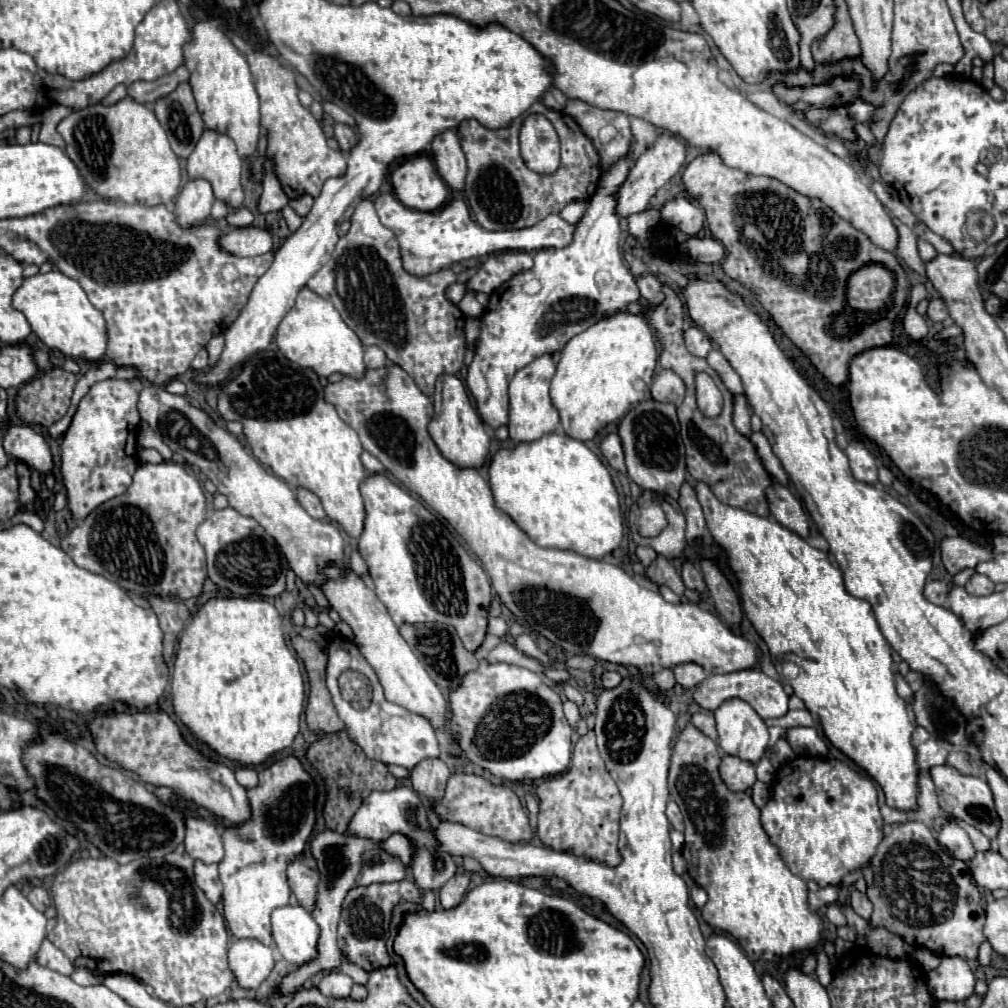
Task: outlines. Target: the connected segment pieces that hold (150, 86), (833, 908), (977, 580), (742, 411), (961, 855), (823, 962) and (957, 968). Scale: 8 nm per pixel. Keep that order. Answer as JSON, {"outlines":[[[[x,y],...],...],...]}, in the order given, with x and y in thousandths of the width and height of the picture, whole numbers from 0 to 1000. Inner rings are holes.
{"outlines":[[[[181,64],[181,66],[177,66],[173,72],[169,72],[169,74],[163,74],[163,76],[159,76],[159,78],[155,78],[155,80],[133,80],[131,84],[127,84],[127,94],[129,96],[133,96],[135,100],[139,100],[139,102],[153,102],[157,96],[163,96],[163,94],[167,94],[169,90],[173,90],[179,82],[183,82],[183,80],[187,80],[187,76],[188,76],[188,72],[187,72],[187,68]]],[[[829,897],[821,898],[819,910],[828,919],[835,919],[840,917],[837,907],[833,904]]],[[[968,568],[968,570],[964,570],[962,576],[958,578],[958,586],[960,586],[962,590],[982,590],[982,588],[986,588],[986,578],[984,578],[980,572]]],[[[730,392],[728,394],[728,422],[734,430],[738,430],[738,434],[746,432],[744,426],[744,408],[742,408],[742,400],[738,392]]],[[[940,814],[935,818],[933,828],[931,828],[931,836],[948,852],[954,854],[962,854],[968,846],[960,826],[948,816],[948,814]]],[[[812,943],[812,959],[810,959],[810,967],[812,967],[812,973],[815,977],[821,977],[825,973],[825,957],[823,957],[823,951],[817,943]]],[[[935,949],[935,955],[921,965],[921,983],[929,987],[931,993],[956,993],[966,985],[966,965],[954,949]]]]}

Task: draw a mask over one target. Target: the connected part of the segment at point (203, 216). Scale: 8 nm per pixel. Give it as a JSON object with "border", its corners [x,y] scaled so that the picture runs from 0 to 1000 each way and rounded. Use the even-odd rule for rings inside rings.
{"border":[[[188,178],[173,201],[175,219],[181,225],[190,225],[192,221],[202,221],[208,213],[212,201],[212,191],[206,180],[202,178]]]}

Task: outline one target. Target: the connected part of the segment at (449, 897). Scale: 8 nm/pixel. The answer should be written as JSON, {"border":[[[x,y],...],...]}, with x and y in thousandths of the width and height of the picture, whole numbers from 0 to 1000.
{"border":[[[450,868],[438,882],[437,882],[437,898],[440,902],[448,902],[452,898],[456,898],[456,894],[460,892],[462,884],[464,884],[466,872],[462,868]]]}

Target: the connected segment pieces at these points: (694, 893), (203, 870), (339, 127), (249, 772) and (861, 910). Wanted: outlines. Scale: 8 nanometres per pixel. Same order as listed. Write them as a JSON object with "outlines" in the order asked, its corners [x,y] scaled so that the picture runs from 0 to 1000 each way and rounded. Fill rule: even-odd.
{"outlines":[[[[688,878],[685,881],[685,891],[690,901],[696,901],[702,893],[702,888],[696,880]]],[[[194,854],[192,856],[192,874],[212,898],[218,894],[220,876],[216,872],[216,858],[204,858],[200,854]]],[[[333,122],[333,124],[331,124],[331,136],[333,136],[333,140],[335,140],[335,144],[337,144],[337,150],[339,150],[341,154],[345,154],[347,148],[355,142],[353,130],[351,130],[349,126],[345,126],[345,124],[339,124],[339,122]]],[[[236,761],[236,763],[232,763],[232,767],[234,767],[234,775],[236,775],[240,781],[244,781],[244,783],[254,781],[254,777],[256,777],[256,767],[254,767],[250,761]]],[[[845,882],[843,886],[843,900],[857,912],[863,912],[863,906],[865,906],[865,896],[861,894],[861,890],[857,886],[853,886],[851,882]]]]}

